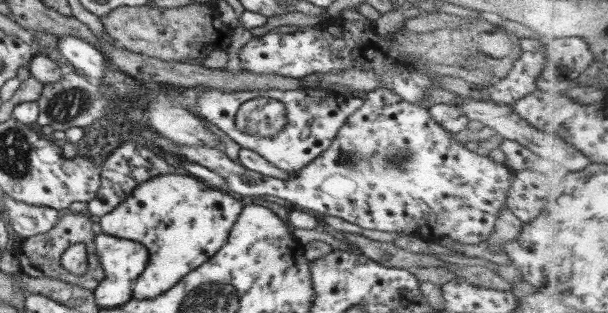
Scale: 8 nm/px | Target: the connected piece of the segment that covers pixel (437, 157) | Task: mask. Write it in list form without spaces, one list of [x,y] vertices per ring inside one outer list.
[[[380,87],[370,91],[367,96],[363,98],[362,106],[358,108],[356,112],[353,112],[351,116],[348,116],[344,121],[344,124],[340,127],[340,130],[338,131],[336,138],[331,142],[331,145],[328,146],[322,154],[319,154],[312,163],[306,164],[306,166],[300,170],[298,178],[292,178],[292,180],[280,180],[248,170],[244,166],[236,164],[236,162],[230,160],[230,158],[228,158],[228,156],[223,152],[222,148],[208,148],[204,145],[186,146],[181,145],[180,143],[175,143],[171,138],[166,138],[163,134],[157,134],[156,131],[151,131],[148,125],[144,125],[143,123],[140,124],[140,121],[128,122],[126,126],[131,128],[130,130],[135,132],[136,136],[140,135],[146,138],[146,142],[150,142],[152,146],[156,146],[156,148],[166,152],[172,152],[172,154],[176,154],[178,156],[181,154],[181,156],[188,159],[189,162],[200,164],[200,167],[204,167],[212,171],[212,173],[218,174],[220,177],[224,178],[224,181],[228,182],[230,193],[240,197],[241,199],[254,196],[262,197],[264,195],[275,196],[286,201],[290,201],[290,203],[293,203],[297,207],[303,207],[304,209],[307,208],[314,212],[320,212],[320,214],[324,214],[326,216],[338,216],[338,218],[342,218],[342,220],[355,224],[356,226],[366,230],[404,233],[413,236],[415,235],[416,237],[425,240],[442,240],[444,238],[450,238],[452,242],[466,245],[478,245],[479,243],[486,242],[486,240],[490,238],[490,234],[496,230],[496,219],[499,217],[500,211],[507,208],[506,200],[508,200],[508,192],[513,182],[510,179],[511,170],[506,164],[496,164],[496,162],[492,162],[488,156],[482,156],[481,154],[476,154],[476,152],[466,149],[461,137],[456,139],[456,137],[454,137],[454,133],[444,130],[444,127],[438,124],[435,121],[435,118],[432,118],[432,115],[429,113],[429,109],[424,109],[418,104],[405,101],[398,93],[394,93],[393,90]]]

